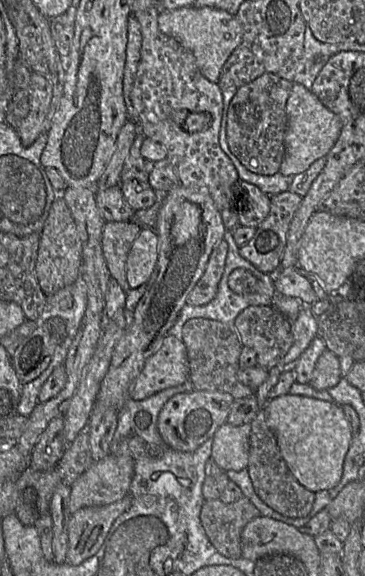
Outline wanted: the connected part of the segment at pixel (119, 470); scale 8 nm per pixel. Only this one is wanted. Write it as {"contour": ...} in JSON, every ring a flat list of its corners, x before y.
{"contour":[[108,454,105,458,93,462,71,486,69,511,71,514,84,507,105,506,123,499,130,491,134,474,134,460,128,456]]}

